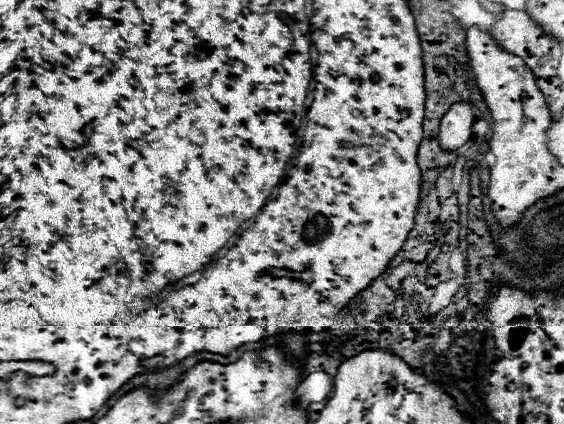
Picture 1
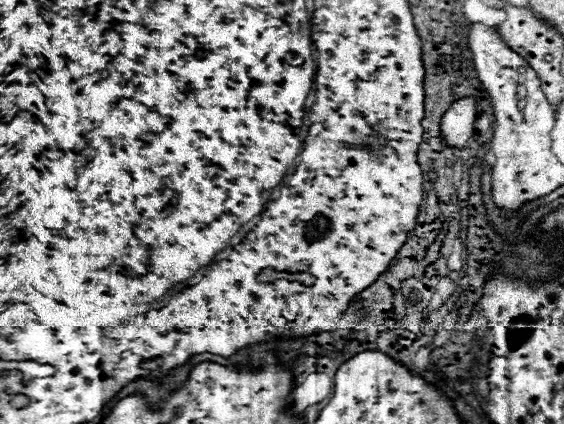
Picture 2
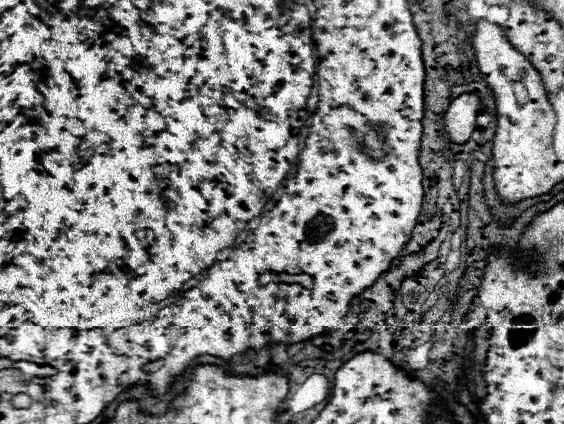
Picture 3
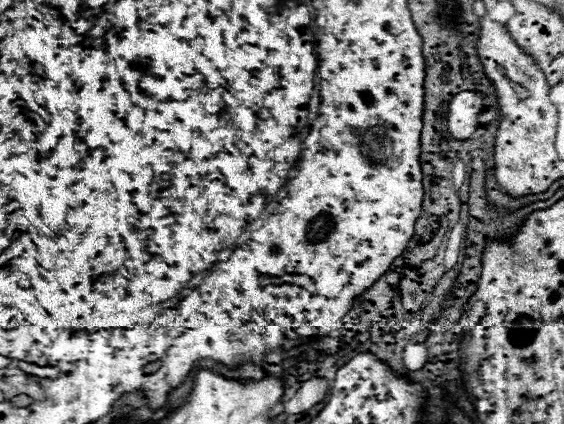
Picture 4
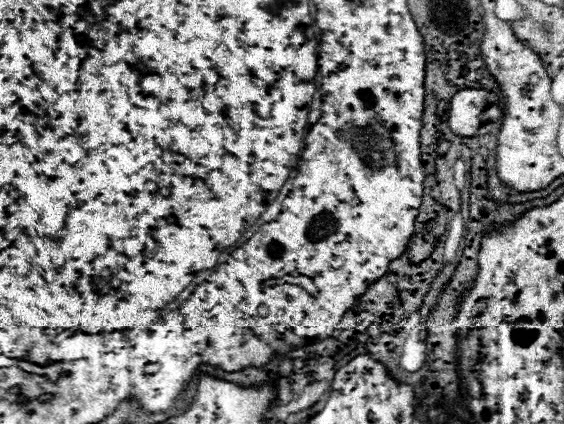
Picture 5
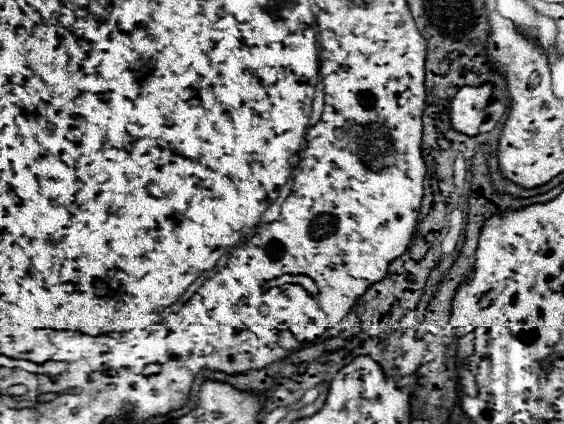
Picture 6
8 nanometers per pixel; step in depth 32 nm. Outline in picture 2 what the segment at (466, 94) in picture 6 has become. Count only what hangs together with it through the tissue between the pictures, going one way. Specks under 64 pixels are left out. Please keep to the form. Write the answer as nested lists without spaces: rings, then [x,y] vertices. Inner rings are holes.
[[[472,98],[456,100],[448,108],[440,124],[440,132],[446,146],[458,148],[458,146],[464,146],[472,138],[474,122],[476,122],[474,108],[476,108],[476,102]]]

